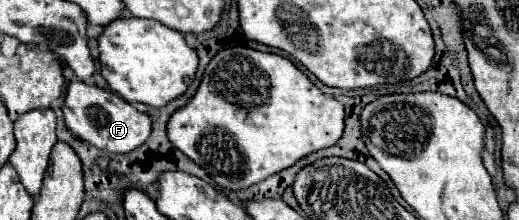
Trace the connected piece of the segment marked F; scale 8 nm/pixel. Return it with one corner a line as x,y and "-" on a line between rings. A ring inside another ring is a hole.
72,81
68,85
62,113
64,113
66,127
76,137
80,137
82,141
88,141
98,149
112,151
112,153
130,153
138,149
140,145
146,143
152,131
152,119
146,113
136,111
120,95
94,85
86,85
82,81

